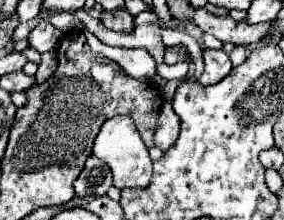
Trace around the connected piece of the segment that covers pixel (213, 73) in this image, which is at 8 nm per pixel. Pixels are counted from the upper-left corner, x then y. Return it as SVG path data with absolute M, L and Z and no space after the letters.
M205 49L203 51L203 61L205 61L205 71L197 79L201 85L215 85L221 79L225 79L229 75L229 71L233 69L233 65L229 61L229 55L225 51Z

